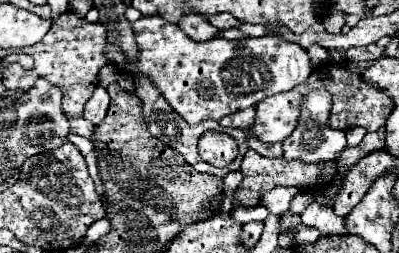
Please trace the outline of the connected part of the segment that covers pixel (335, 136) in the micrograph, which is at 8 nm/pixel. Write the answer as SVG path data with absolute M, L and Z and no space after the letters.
M324 89L310 91L304 97L304 103L300 107L300 121L298 121L296 129L292 131L292 135L288 139L284 139L284 157L286 159L330 161L330 159L340 157L340 151L346 147L346 137L344 137L344 131L334 131L328 127L330 109L332 109L332 97Z

